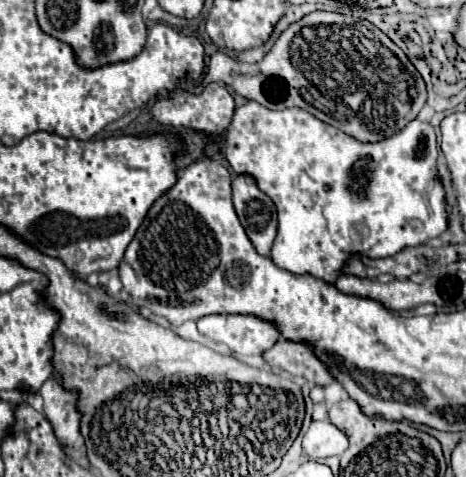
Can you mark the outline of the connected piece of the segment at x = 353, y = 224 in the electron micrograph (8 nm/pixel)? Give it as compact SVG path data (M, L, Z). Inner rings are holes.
M249 100L247 104L239 106L235 110L235 116L227 128L227 138L225 138L225 156L227 162L231 164L231 168L237 174L251 174L257 180L257 186L275 202L277 206L277 216L279 216L279 230L277 230L277 238L271 250L271 260L281 266L287 272L293 274L313 274L325 282L335 282L341 274L341 268L345 266L347 258L351 254L367 254L369 258L385 258L385 256L393 256L399 250L407 248L407 246L419 246L429 238L437 238L443 230L447 230L447 212L445 212L445 190L437 178L437 140L435 140L435 130L429 122L419 122L413 120L409 122L409 126L405 126L405 130L401 130L401 134L393 134L391 138L385 138L385 142L375 142L375 144L361 144L357 142L353 136L337 130L335 126L329 126L317 118L313 118L309 112L301 110L301 108L285 108L285 110L269 110L253 100ZM361 162L365 162L367 166L367 186L363 188L363 194L351 190L351 182L355 178L353 170L361 166Z

